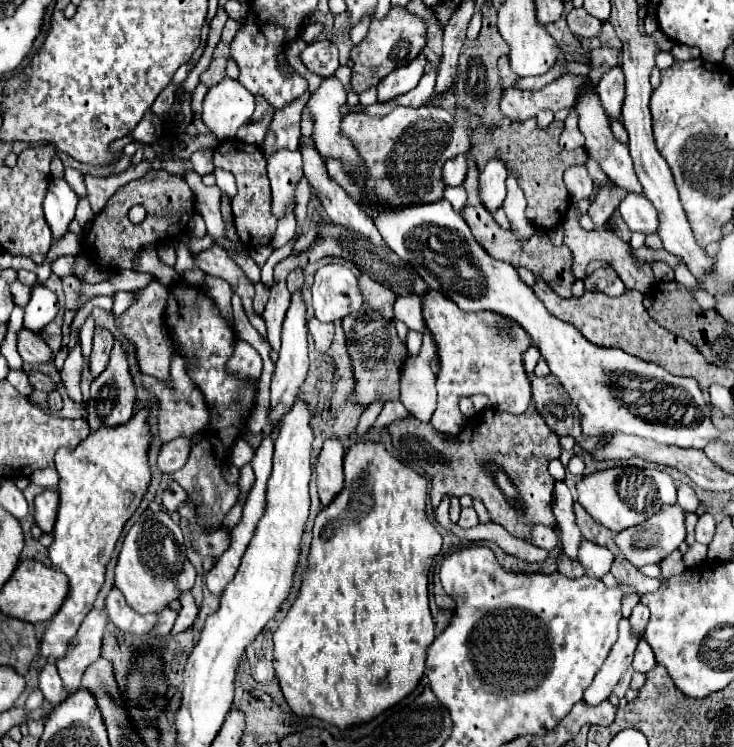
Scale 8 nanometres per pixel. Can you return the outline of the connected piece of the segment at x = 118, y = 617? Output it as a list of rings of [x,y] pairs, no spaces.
[[[112,588],[106,598],[106,612],[108,618],[114,622],[114,626],[124,634],[150,636],[150,632],[158,626],[158,614],[134,612],[132,608],[128,608],[124,596],[116,588]]]

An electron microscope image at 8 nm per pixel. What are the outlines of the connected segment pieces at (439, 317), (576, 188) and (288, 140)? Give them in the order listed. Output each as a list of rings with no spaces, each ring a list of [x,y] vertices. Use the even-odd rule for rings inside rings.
[[[434,290],[424,296],[422,312],[426,326],[438,344],[438,360],[442,366],[436,378],[438,408],[430,420],[438,432],[460,434],[460,396],[484,394],[494,408],[510,414],[522,414],[530,406],[530,382],[522,366],[522,354],[530,346],[530,336],[514,320],[494,312],[462,312],[450,298]]]
[[[578,164],[578,166],[570,166],[566,172],[564,172],[564,184],[570,192],[570,196],[574,200],[580,200],[580,198],[588,198],[594,190],[594,182],[588,174],[588,168],[586,164]]]
[[[310,94],[296,98],[288,108],[276,110],[272,124],[268,128],[270,134],[266,134],[264,144],[260,144],[260,150],[264,156],[272,156],[272,152],[278,150],[296,150],[300,142],[300,114],[308,102]]]

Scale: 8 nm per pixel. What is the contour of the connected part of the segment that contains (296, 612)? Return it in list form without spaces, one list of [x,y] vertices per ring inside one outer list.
[[[358,440],[352,444],[344,456],[344,488],[338,492],[338,496],[318,512],[316,522],[314,522],[314,540],[310,546],[310,556],[308,556],[308,570],[304,574],[302,588],[298,592],[298,598],[294,600],[292,608],[288,610],[286,618],[274,632],[274,670],[280,680],[284,698],[288,706],[292,708],[294,714],[298,716],[316,716],[322,720],[332,722],[340,730],[352,724],[366,722],[386,708],[398,704],[404,696],[408,696],[416,684],[420,682],[424,674],[424,662],[426,662],[426,648],[434,640],[434,622],[430,616],[428,608],[428,568],[434,560],[434,556],[442,548],[442,536],[434,528],[434,522],[428,520],[426,516],[426,498],[428,498],[428,480],[414,472],[410,466],[402,464],[396,460],[382,442],[374,440]]]

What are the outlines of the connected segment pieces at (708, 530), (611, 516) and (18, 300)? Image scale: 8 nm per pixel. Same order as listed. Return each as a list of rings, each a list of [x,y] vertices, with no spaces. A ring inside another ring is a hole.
[[[702,514],[698,518],[698,524],[696,524],[696,542],[709,545],[715,534],[715,529],[714,516],[712,514]]]
[[[608,468],[594,472],[590,476],[582,476],[576,484],[578,502],[584,510],[602,526],[612,532],[622,532],[630,526],[642,524],[648,516],[654,516],[664,504],[676,504],[676,484],[670,474],[654,470],[654,468]],[[662,474],[662,480],[660,480]]]
[[[14,280],[10,286],[10,292],[12,292],[12,298],[14,298],[14,304],[20,304],[20,306],[26,306],[28,300],[30,300],[30,288],[24,286],[20,280]]]

